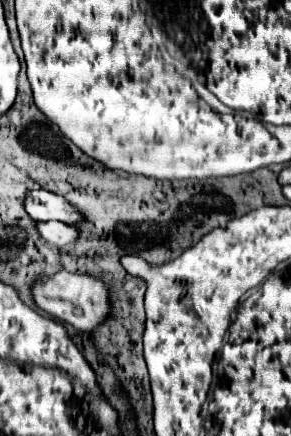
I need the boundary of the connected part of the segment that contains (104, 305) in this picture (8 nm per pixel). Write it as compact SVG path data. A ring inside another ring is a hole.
M61 270L53 276L41 276L37 284L33 284L33 298L35 304L57 318L59 322L67 322L73 328L81 332L93 332L101 322L109 318L111 312L111 288L101 278L87 276L87 274L71 274L67 270Z

